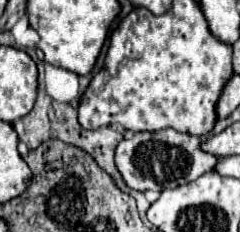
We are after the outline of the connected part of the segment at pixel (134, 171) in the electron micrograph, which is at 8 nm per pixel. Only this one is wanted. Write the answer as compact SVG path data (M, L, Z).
M174 129L142 131L134 133L130 139L122 139L116 149L116 167L130 189L136 191L162 191L174 189L178 185L192 183L202 173L212 171L218 157L202 151L206 137L194 137Z

